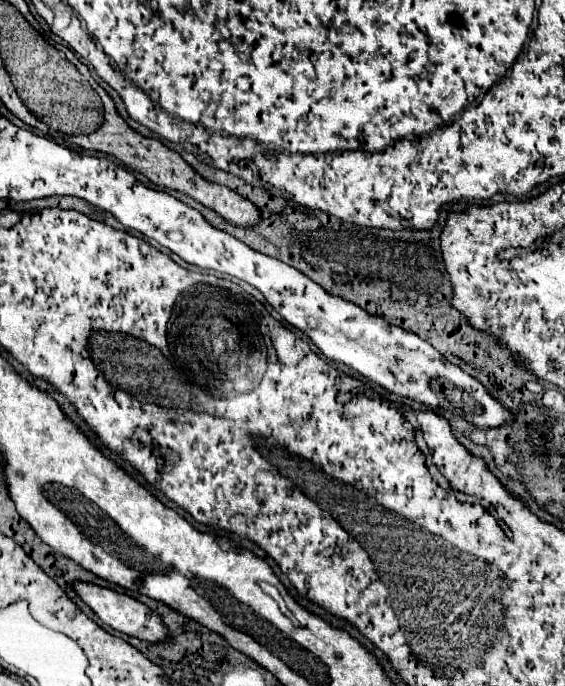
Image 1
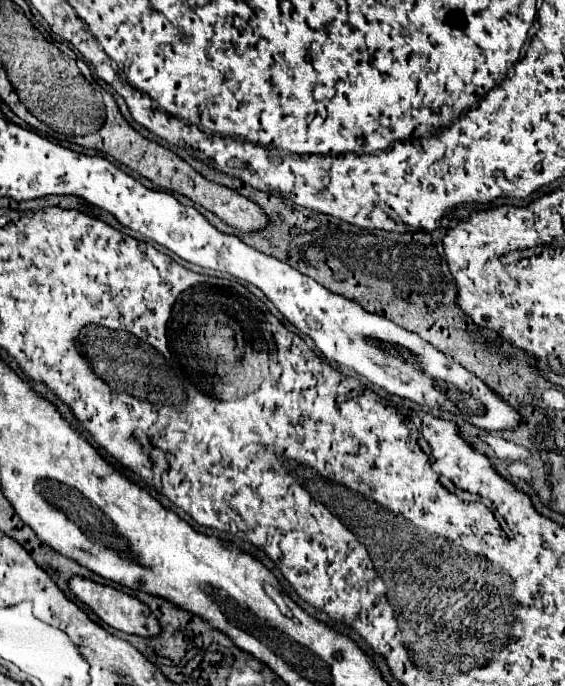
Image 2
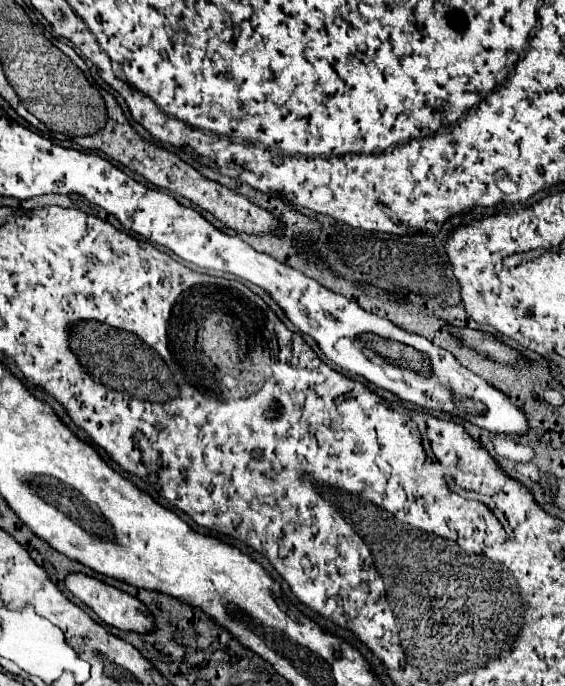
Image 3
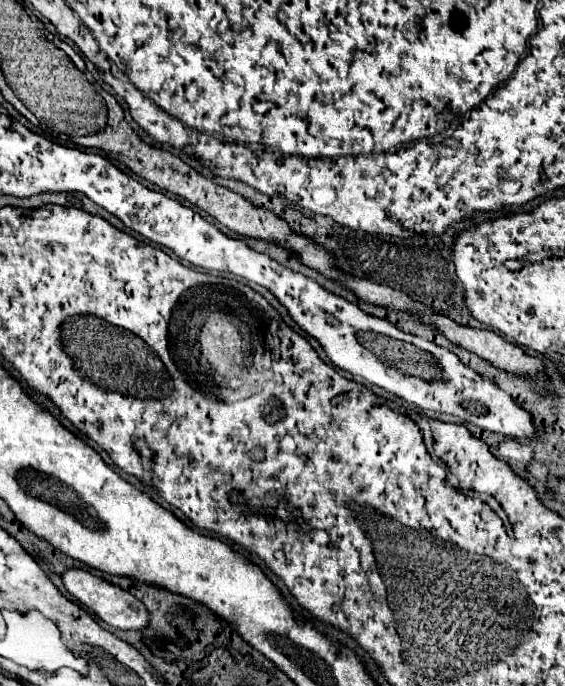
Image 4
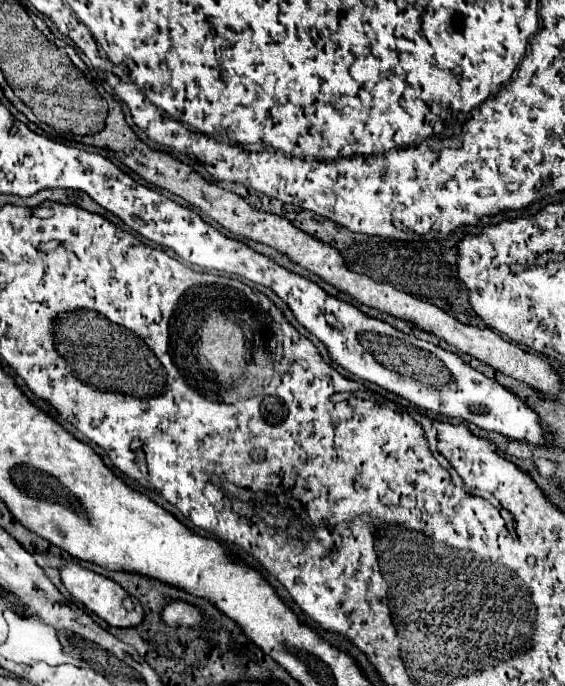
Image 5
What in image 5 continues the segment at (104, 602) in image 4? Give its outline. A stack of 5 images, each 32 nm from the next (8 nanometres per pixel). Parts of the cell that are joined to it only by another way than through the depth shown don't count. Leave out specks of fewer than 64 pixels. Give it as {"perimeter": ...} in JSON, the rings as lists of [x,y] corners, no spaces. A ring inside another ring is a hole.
{"perimeter":[[[68,562],[60,568],[60,578],[62,578],[62,584],[66,586],[66,590],[78,600],[82,602],[90,612],[94,612],[96,616],[100,616],[106,624],[110,626],[116,626],[116,628],[134,628],[138,624],[144,622],[144,608],[140,606],[140,602],[136,598],[132,598],[120,584],[116,584],[114,580],[106,578],[106,576],[100,576],[88,568],[82,568],[74,562]],[[130,598],[132,600],[132,610],[128,610],[124,606],[124,600]]]}

